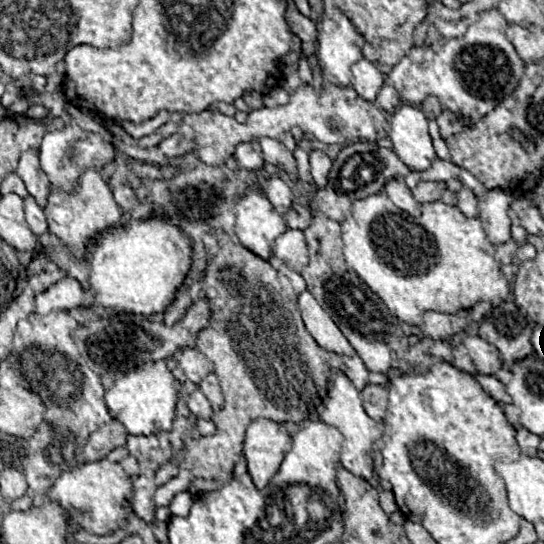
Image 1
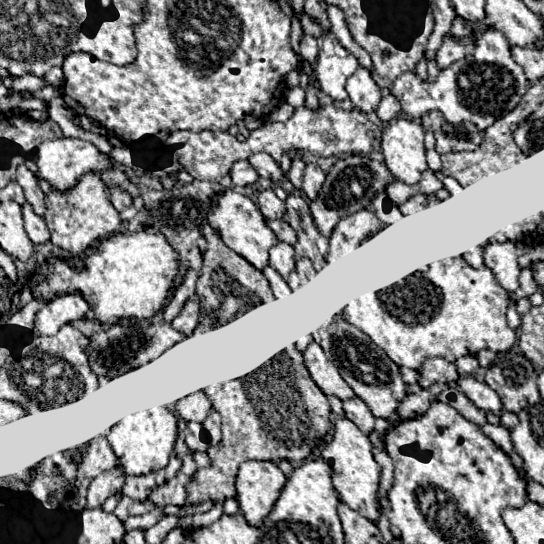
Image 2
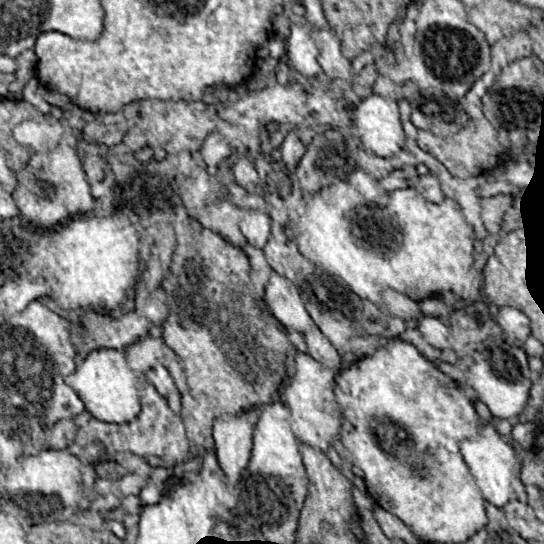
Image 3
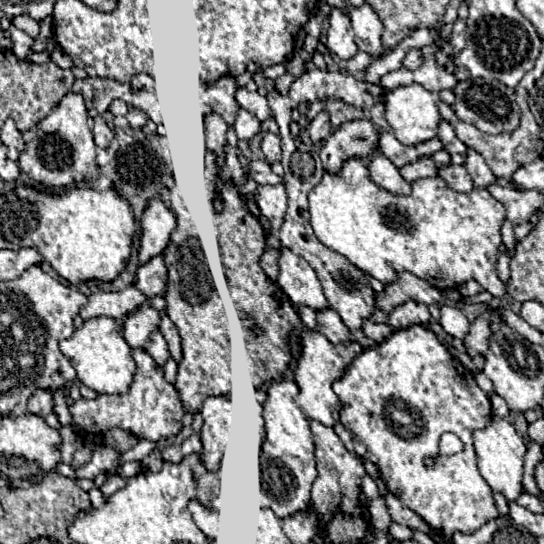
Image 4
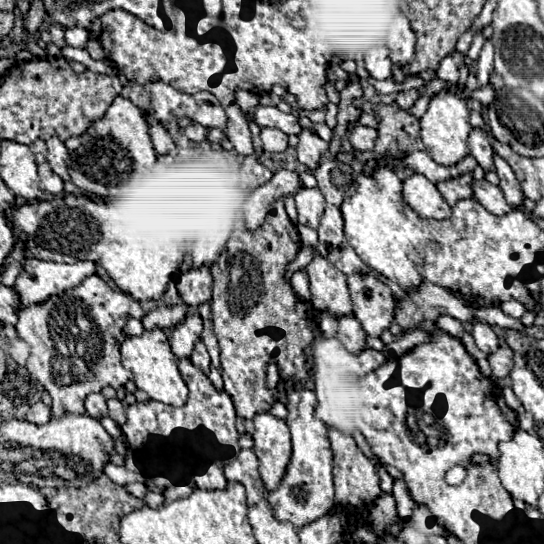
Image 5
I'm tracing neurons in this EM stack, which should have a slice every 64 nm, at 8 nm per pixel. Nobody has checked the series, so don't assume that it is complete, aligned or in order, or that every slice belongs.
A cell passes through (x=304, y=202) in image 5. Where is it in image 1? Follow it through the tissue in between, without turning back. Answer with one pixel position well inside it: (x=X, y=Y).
(x=291, y=249)

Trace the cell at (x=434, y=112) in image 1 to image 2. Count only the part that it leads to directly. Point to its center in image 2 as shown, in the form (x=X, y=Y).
(x=432, y=122)

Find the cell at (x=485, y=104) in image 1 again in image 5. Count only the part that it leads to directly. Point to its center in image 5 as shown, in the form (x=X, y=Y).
(x=527, y=53)

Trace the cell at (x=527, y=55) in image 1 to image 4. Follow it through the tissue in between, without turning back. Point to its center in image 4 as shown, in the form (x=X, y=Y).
(x=539, y=2)

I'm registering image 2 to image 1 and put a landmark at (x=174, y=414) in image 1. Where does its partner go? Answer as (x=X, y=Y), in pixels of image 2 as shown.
(x=173, y=451)

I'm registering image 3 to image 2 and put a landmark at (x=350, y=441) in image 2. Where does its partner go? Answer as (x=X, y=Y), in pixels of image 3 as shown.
(x=315, y=382)

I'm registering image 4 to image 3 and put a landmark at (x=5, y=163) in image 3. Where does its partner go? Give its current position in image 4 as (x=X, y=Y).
(x=15, y=125)

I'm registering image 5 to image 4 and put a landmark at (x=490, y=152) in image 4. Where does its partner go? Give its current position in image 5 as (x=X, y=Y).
(x=526, y=172)

